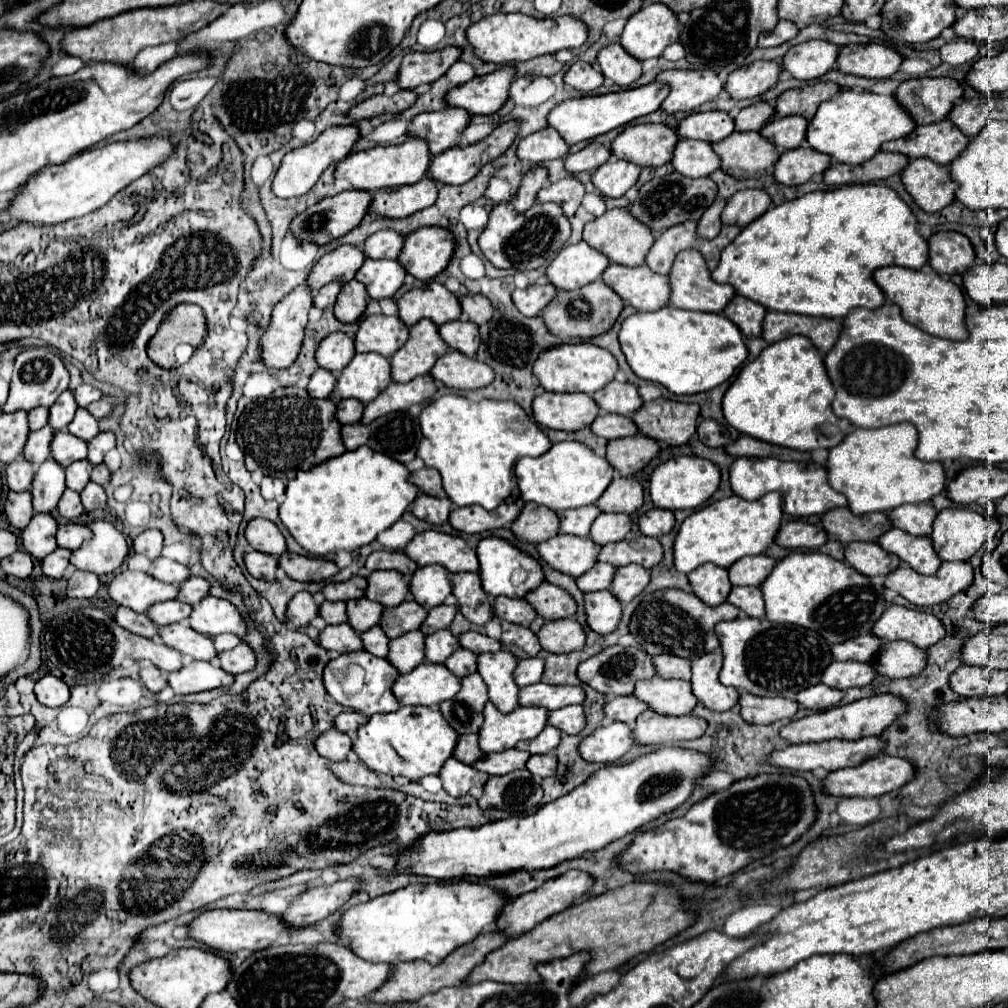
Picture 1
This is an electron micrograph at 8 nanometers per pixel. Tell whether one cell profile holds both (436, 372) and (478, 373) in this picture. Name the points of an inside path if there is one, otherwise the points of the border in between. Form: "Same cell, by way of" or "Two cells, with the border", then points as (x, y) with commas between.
Same cell, by way of (457, 378)

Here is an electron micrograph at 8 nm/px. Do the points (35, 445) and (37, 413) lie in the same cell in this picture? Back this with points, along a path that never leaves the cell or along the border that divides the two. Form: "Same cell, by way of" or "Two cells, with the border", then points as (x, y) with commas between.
Two cells, with the border (31, 431), (40, 430), (40, 428), (43, 428), (44, 426), (48, 425)

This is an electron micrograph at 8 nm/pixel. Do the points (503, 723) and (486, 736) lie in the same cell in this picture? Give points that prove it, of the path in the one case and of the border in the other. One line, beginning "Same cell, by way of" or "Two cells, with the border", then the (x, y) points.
Same cell, by way of (495, 732)

